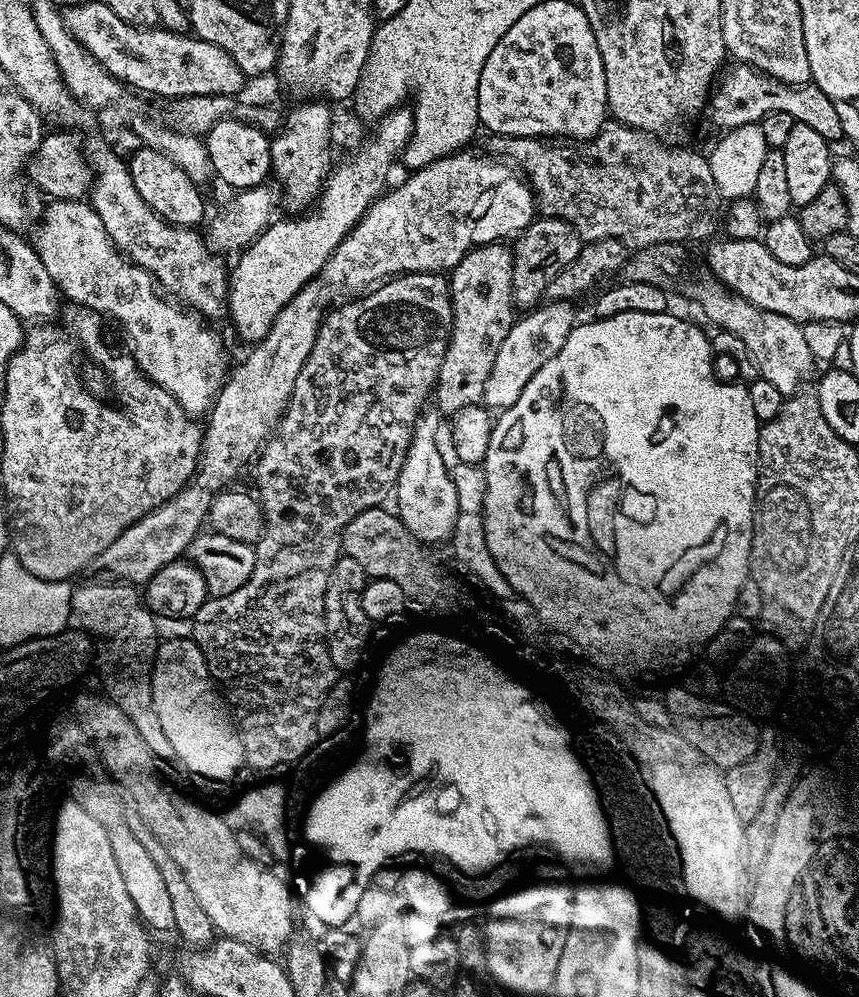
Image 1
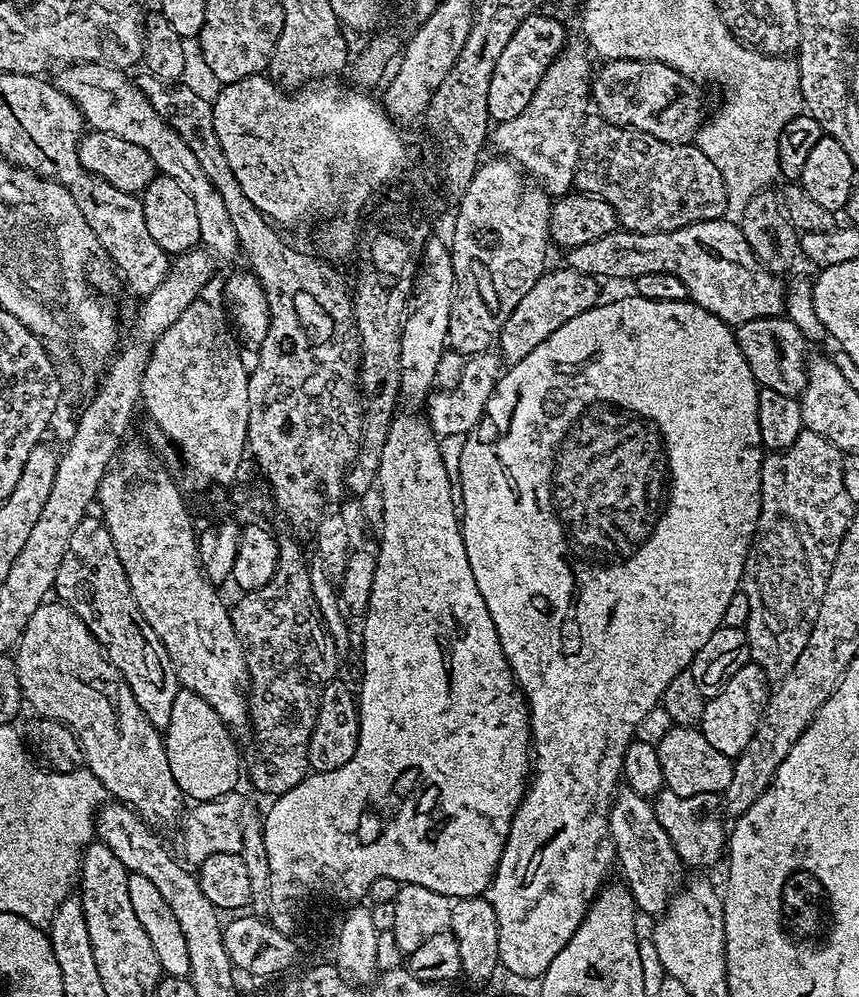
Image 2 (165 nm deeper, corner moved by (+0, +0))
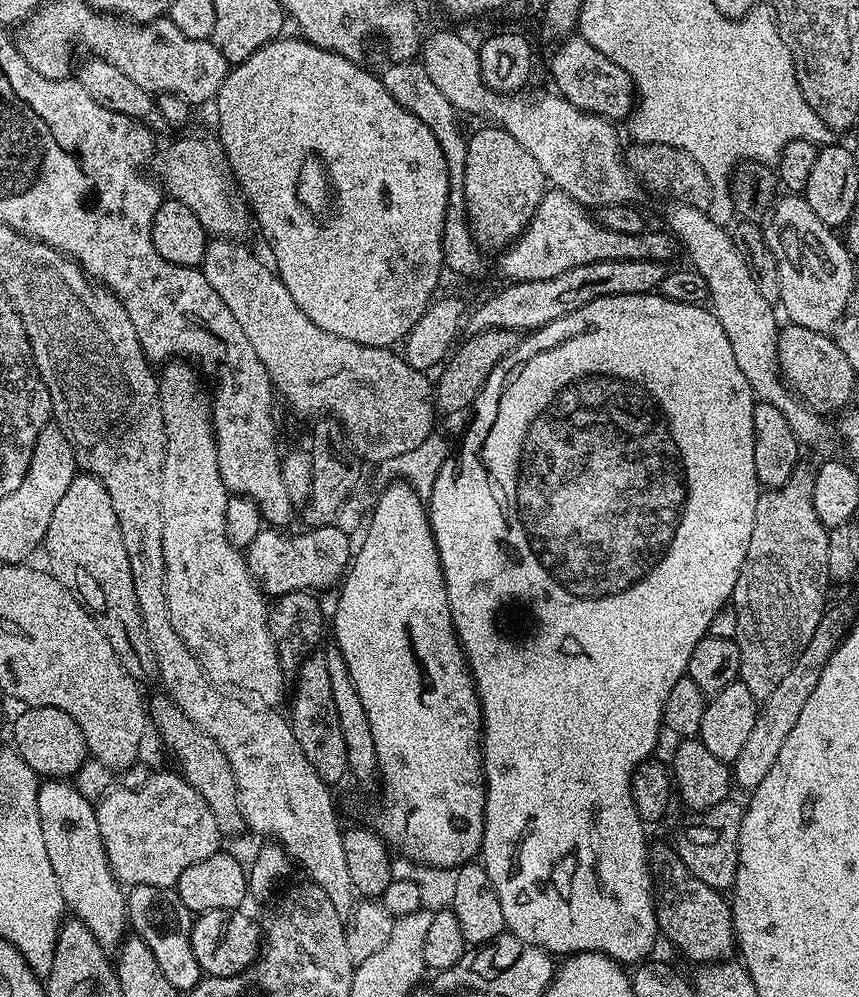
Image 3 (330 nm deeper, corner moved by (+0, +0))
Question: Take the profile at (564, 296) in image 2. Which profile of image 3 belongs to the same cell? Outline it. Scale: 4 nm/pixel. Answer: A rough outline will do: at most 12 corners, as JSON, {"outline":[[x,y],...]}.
{"outline":[[517,333],[469,335],[435,377],[441,413],[471,409]]}

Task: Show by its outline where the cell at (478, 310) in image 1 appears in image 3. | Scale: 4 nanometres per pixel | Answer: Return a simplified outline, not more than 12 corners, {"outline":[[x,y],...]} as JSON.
{"outline":[[505,128],[467,137],[464,208],[481,249],[526,230],[542,166]]}

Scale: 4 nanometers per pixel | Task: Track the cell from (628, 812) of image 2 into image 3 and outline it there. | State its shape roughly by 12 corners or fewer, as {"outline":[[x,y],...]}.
{"outline":[[671,843],[648,869],[656,926],[693,965],[733,955],[732,909]]}

